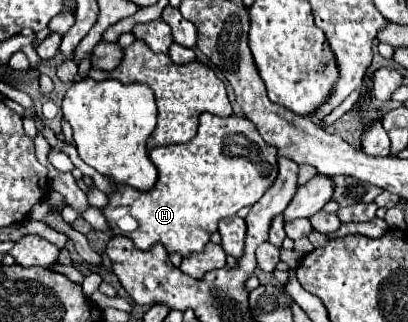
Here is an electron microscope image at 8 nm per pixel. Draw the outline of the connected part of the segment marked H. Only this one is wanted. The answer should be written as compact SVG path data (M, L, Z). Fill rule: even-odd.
M202 113L200 129L194 139L186 143L154 147L150 151L150 157L158 169L158 183L154 185L154 189L148 193L140 193L132 187L126 186L126 191L122 187L120 193L110 197L108 207L104 207L104 215L110 227L114 229L114 233L116 233L116 221L124 215L132 215L138 221L138 229L128 233L128 237L134 241L138 249L144 251L152 247L156 241L160 241L170 253L178 251L182 257L202 251L204 245L210 241L210 235L218 229L218 221L236 215L242 207L254 205L278 175L276 149L264 143L258 129L246 117L238 117L238 115L216 117L212 113Z

